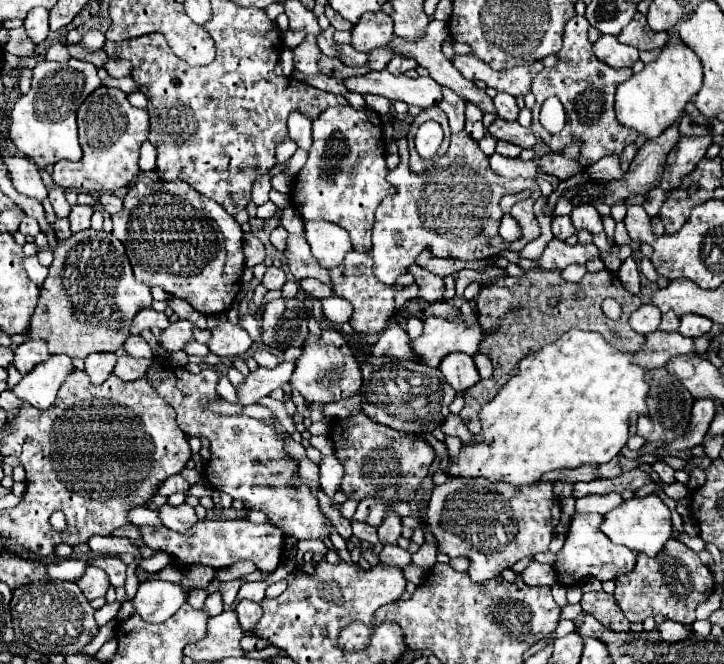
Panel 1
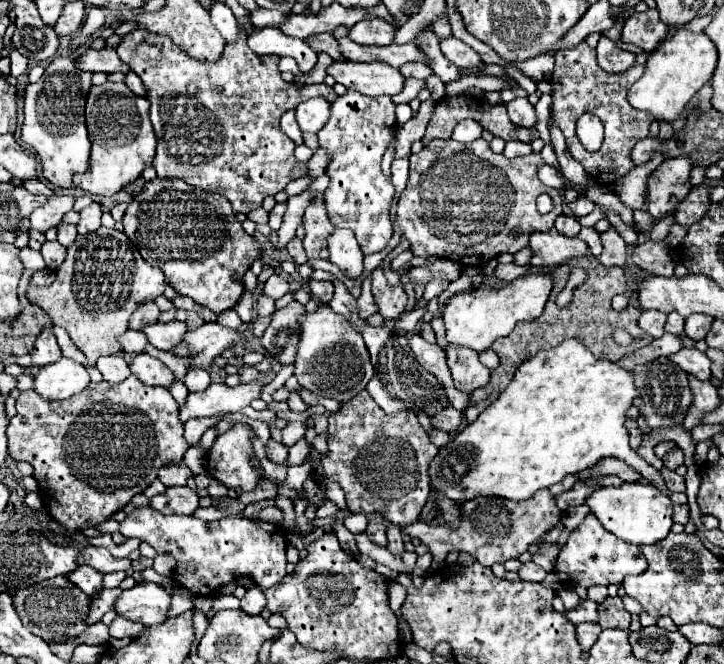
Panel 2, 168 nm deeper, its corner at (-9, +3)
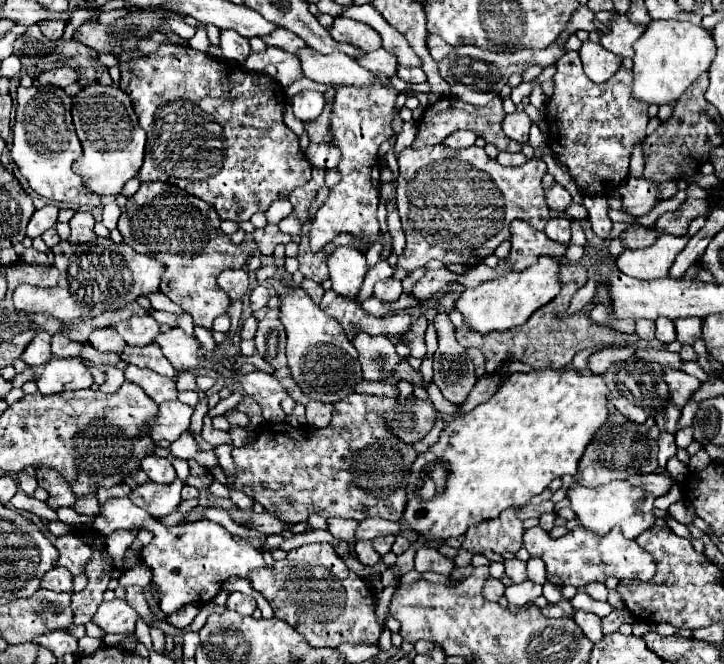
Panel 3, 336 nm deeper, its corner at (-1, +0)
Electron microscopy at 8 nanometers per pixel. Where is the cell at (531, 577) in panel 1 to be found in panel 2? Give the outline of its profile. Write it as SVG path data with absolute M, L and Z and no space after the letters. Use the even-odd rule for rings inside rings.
M535 562L523 564L523 566L517 570L517 574L519 574L521 580L527 580L527 582L541 582L541 580L547 576L547 572L545 572L541 566L537 566Z

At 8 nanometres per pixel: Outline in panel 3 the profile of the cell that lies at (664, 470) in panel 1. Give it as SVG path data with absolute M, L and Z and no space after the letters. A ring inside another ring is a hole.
M661 433L661 435L659 435L659 455L657 455L659 467L663 469L665 463L667 463L675 453L677 453L675 435L671 435L671 433Z

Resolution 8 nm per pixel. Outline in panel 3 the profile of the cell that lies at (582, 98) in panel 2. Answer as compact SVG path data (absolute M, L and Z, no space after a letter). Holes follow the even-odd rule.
M567 51L555 67L555 93L547 103L547 143L585 195L609 195L627 179L629 157L645 139L649 121L647 105L631 97L633 71L621 67L609 81L593 83L583 73L577 51Z

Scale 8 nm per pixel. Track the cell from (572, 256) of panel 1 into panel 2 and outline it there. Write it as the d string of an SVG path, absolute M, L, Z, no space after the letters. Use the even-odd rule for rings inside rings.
M555 228L547 232L533 232L529 240L529 248L533 252L529 264L537 268L549 268L549 270L561 266L571 258L585 256L589 250L589 246L583 240L567 238L559 234Z

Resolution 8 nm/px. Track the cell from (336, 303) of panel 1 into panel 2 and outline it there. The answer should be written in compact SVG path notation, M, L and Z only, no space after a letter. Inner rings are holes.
M367 276L361 284L363 292L361 296L357 298L357 306L359 306L359 316L361 318L369 318L373 316L377 310L375 310L375 300L373 300L373 294L371 294L371 276Z

